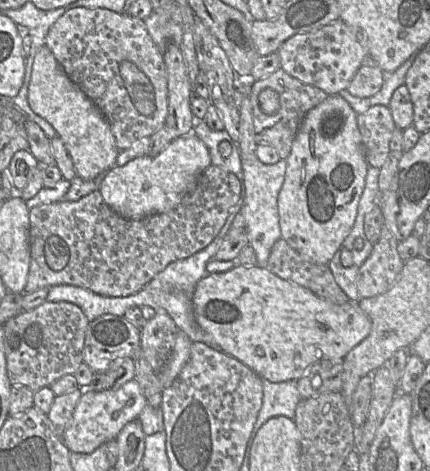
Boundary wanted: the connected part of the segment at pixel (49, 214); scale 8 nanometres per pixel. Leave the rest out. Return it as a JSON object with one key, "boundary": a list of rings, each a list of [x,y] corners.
{"boundary":[[[210,165],[200,175],[194,189],[183,198],[179,205],[170,212],[163,214],[156,214],[143,219],[130,220],[121,217],[113,211],[104,201],[101,193],[96,190],[82,197],[78,201],[58,201],[50,204],[41,204],[30,209],[30,266],[26,285],[24,287],[25,293],[32,293],[40,288],[50,288],[55,285],[73,285],[93,291],[108,297],[126,297],[140,291],[154,276],[163,271],[170,263],[177,260],[186,259],[193,254],[199,252],[208,246],[213,239],[218,235],[227,218],[230,215],[232,208],[239,202],[241,196],[241,183],[238,177],[232,172],[226,171],[220,167]]]}

